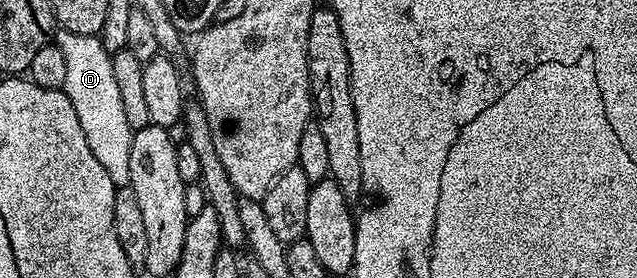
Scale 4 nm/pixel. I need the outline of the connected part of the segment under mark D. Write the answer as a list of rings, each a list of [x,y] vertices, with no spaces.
[[[59,28],[53,35],[53,42],[65,55],[62,91],[69,96],[73,112],[77,112],[77,120],[81,120],[81,132],[85,132],[89,152],[93,152],[93,156],[97,156],[97,164],[109,172],[109,180],[113,180],[115,187],[131,185],[129,148],[133,131],[129,120],[125,120],[121,91],[117,89],[117,80],[113,76],[113,56],[104,48],[98,34],[78,34]]]

